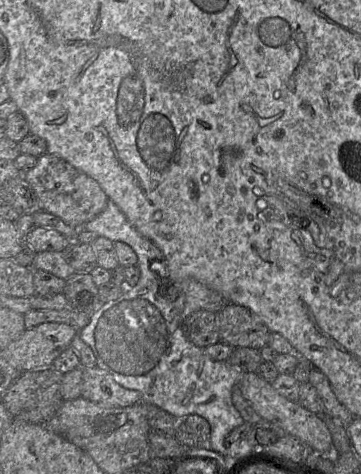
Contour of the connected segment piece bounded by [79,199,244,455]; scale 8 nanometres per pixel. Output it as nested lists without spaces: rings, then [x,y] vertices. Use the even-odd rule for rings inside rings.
[[[110,199],[106,208],[80,229],[93,232],[98,237],[108,238],[113,242],[121,241],[128,244],[137,255],[137,266],[140,269],[138,283],[133,287],[125,287],[118,299],[101,304],[90,315],[88,325],[79,331],[80,338],[95,355],[96,366],[107,371],[122,387],[139,391],[142,402],[147,405],[155,405],[178,419],[192,414],[205,418],[210,424],[208,447],[212,451],[226,455],[227,436],[235,427],[244,423],[244,419],[232,402],[232,390],[238,386],[243,371],[229,361],[211,359],[204,352],[205,348],[194,345],[183,332],[184,320],[193,312],[203,309],[211,290],[194,279],[185,279],[181,282],[171,280],[166,258],[160,248],[141,235]]]

